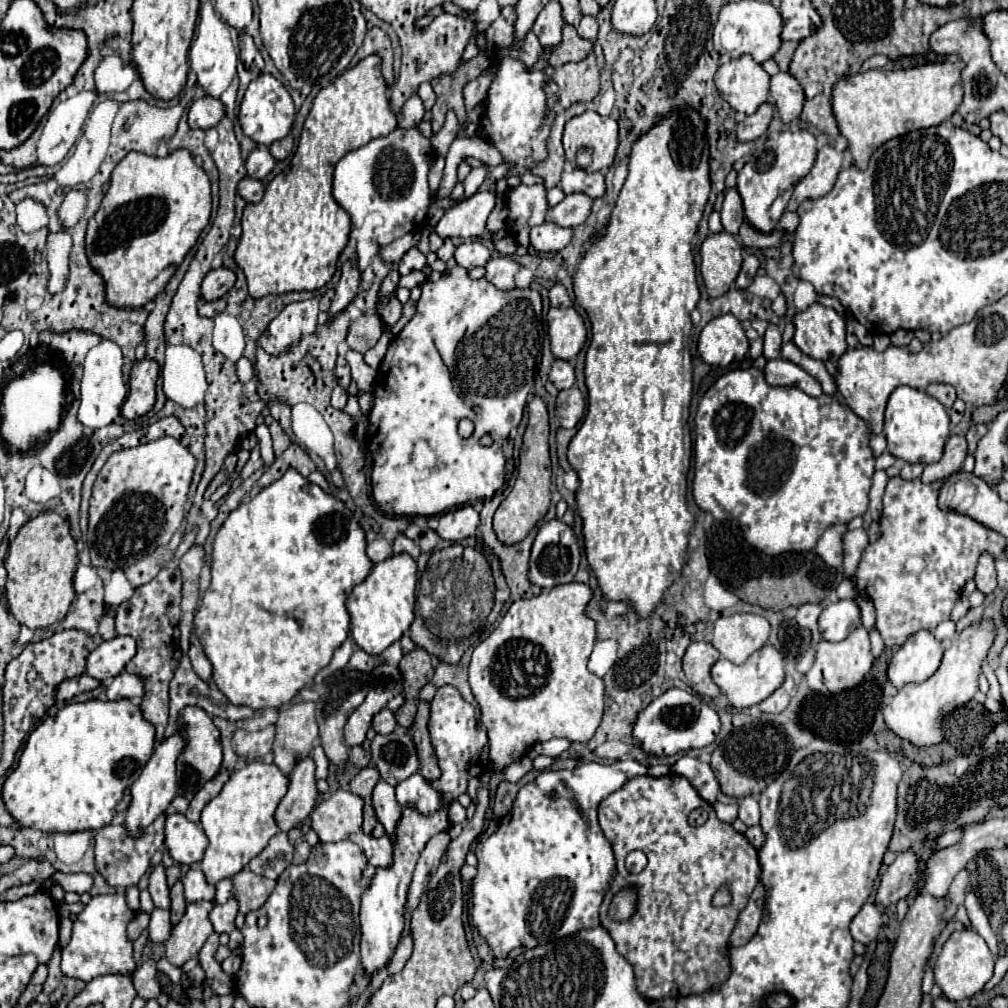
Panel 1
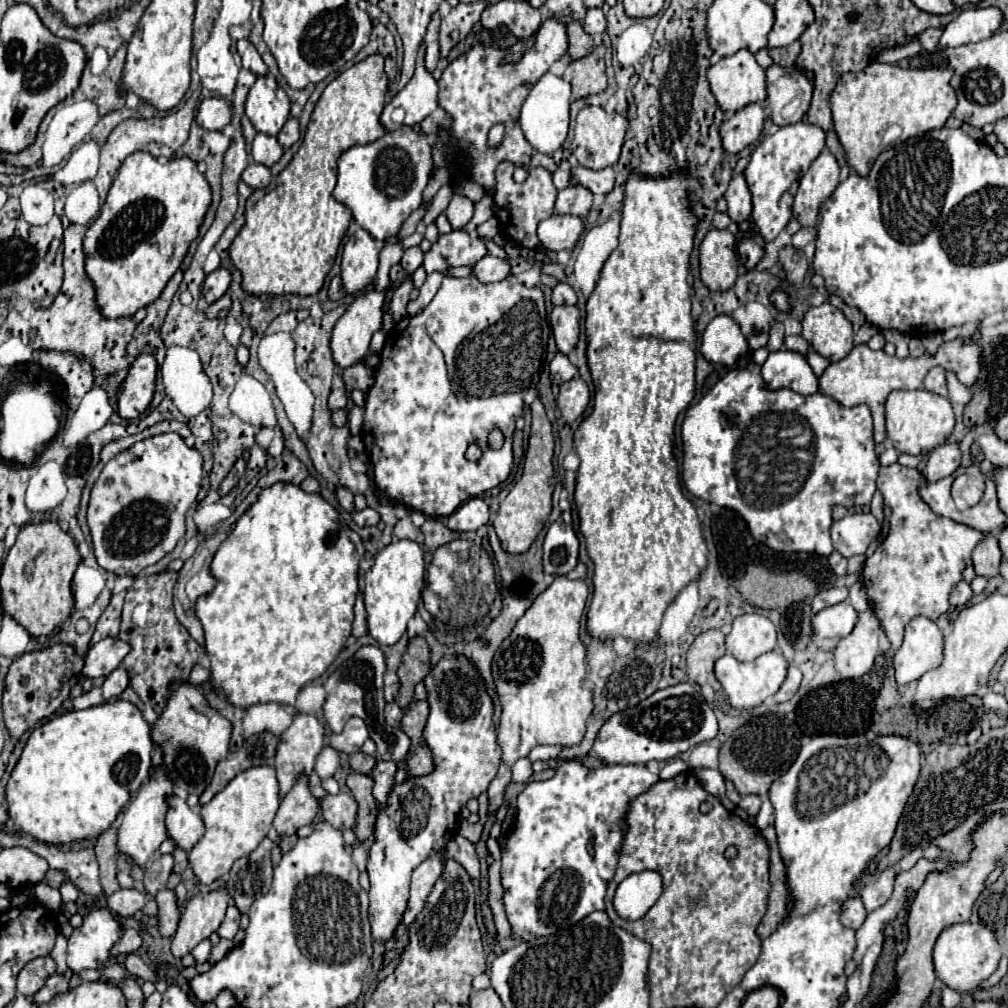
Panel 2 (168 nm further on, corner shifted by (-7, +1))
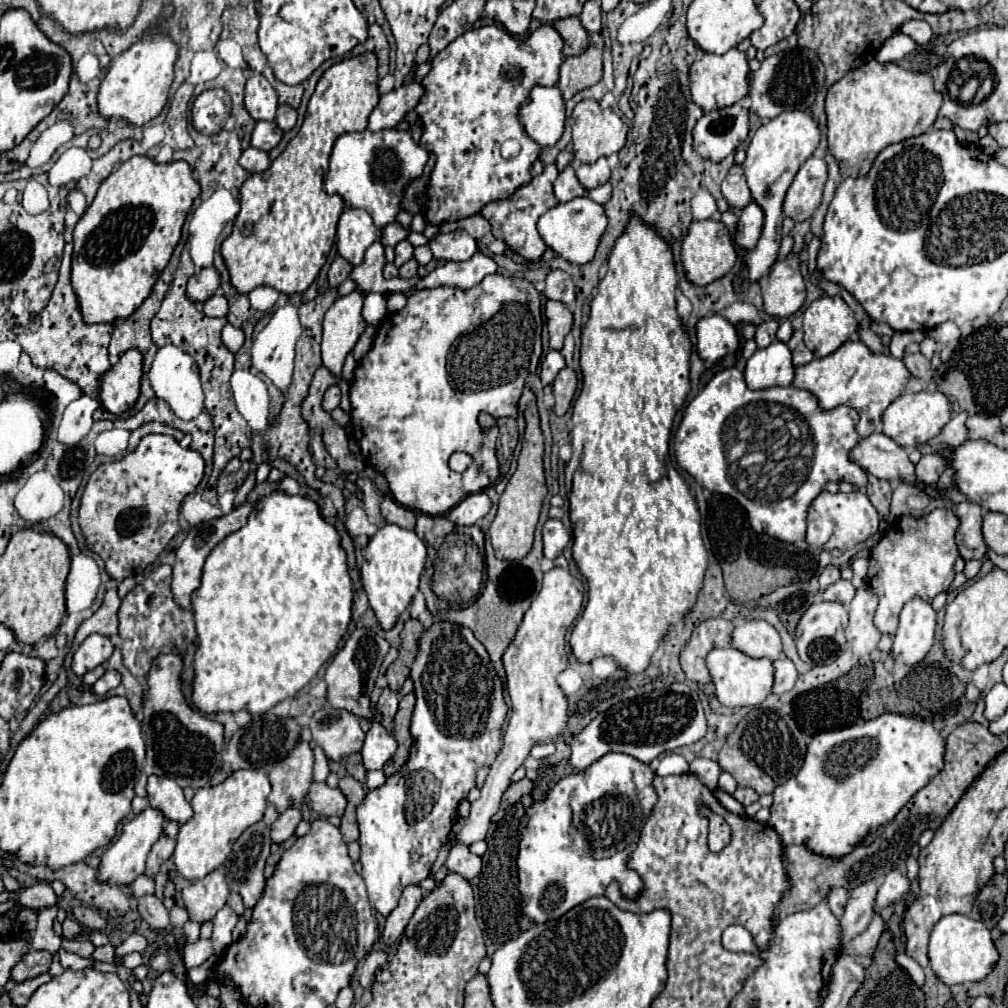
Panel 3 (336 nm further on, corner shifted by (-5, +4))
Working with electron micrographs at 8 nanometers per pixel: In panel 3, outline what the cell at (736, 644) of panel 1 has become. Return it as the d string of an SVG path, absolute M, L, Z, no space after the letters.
M739 620L731 634L731 644L739 652L751 658L771 658L781 656L779 632L767 620Z

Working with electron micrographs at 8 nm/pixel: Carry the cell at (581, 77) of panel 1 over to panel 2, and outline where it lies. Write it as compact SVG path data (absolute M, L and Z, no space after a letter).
M599 45L587 57L571 61L569 71L572 78L569 79L569 82L572 87L573 99L601 93L607 87L603 55L605 55L605 47Z

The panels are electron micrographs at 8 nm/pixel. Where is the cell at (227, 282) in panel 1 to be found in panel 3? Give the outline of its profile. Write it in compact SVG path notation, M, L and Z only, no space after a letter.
M209 266L209 268L201 270L199 276L193 274L193 276L189 278L187 294L189 294L189 298L191 298L193 302L197 302L197 300L199 300L199 302L205 302L205 300L209 300L209 298L215 294L215 290L219 288L219 282L221 282L221 276L219 276L217 268Z

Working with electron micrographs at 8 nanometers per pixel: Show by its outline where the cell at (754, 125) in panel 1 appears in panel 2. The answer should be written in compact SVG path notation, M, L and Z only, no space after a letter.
M751 103L737 111L735 115L727 117L723 125L719 125L721 145L727 153L739 153L753 141L757 141L765 121L765 111L759 103Z

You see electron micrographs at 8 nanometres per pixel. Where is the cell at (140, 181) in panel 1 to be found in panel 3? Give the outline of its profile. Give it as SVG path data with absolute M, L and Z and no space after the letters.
M133 156L123 162L111 176L101 184L93 204L85 210L73 232L73 272L71 282L79 298L81 314L87 324L115 322L131 316L143 300L151 294L159 274L167 266L193 202L199 198L201 186L193 178L193 172L185 160L157 164L147 156Z

